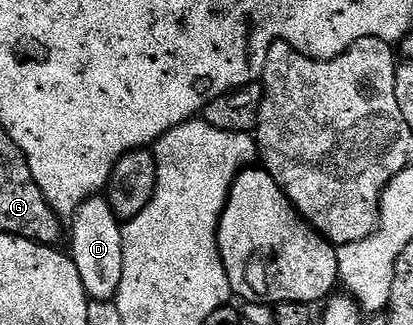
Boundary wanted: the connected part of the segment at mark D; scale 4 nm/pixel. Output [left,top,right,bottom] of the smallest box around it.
[70,198,122,301]

